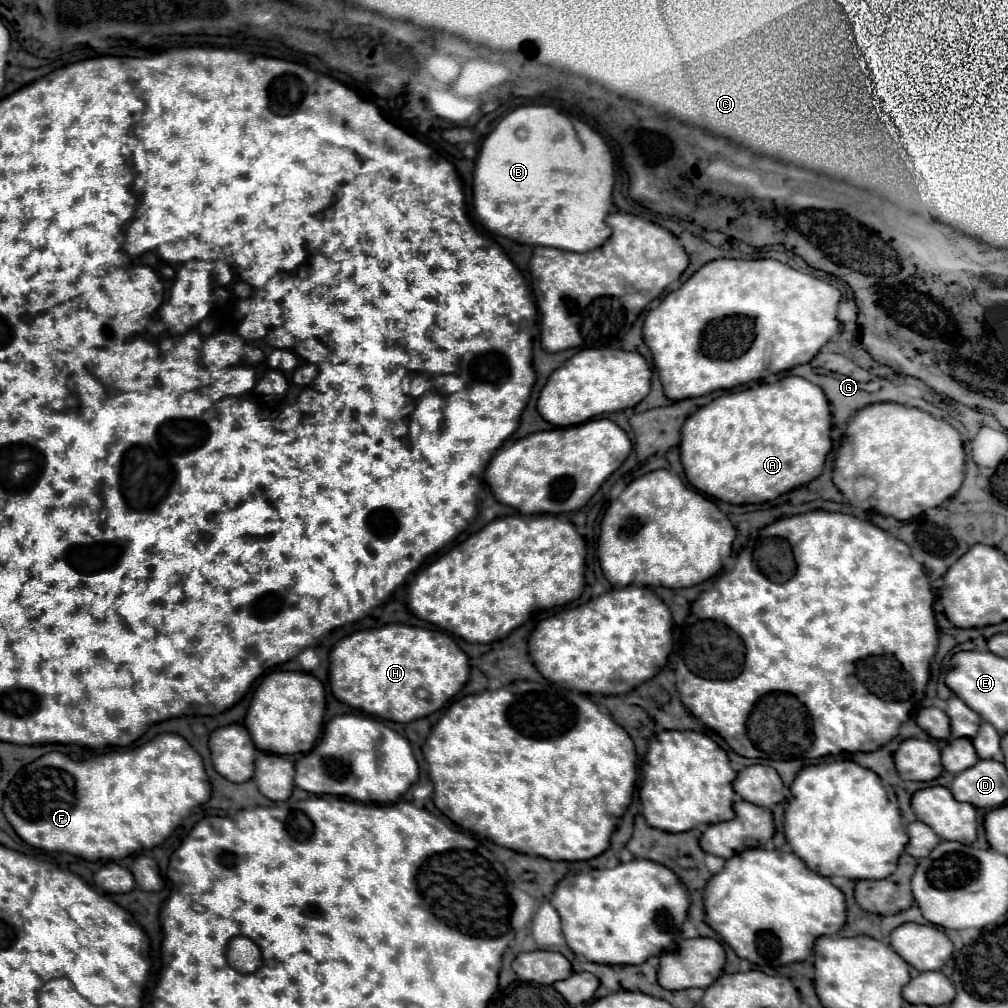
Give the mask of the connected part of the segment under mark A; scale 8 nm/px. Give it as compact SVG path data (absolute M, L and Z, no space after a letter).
M787 376L787 378L781 378L773 384L759 384L755 388L747 388L747 390L741 390L741 392L719 396L711 404L699 408L683 424L683 428L681 428L681 446L679 448L681 448L681 462L683 462L683 468L685 468L685 476L687 476L687 480L691 482L693 488L705 492L707 496L713 496L713 498L723 500L723 502L731 502L731 504L765 504L765 502L771 502L777 496L781 496L781 494L785 494L793 488L799 488L803 484L815 480L823 472L825 458L831 452L831 446L833 446L831 444L831 410L829 410L829 402L827 402L823 390L817 384L813 384L805 378Z

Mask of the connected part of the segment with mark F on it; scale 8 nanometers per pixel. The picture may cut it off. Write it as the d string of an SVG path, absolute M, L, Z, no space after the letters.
M159 734L151 742L125 750L95 754L87 760L71 760L49 752L25 766L9 784L3 812L15 832L31 846L47 852L69 852L85 860L123 860L135 852L149 850L167 840L175 828L211 798L201 756L179 734Z

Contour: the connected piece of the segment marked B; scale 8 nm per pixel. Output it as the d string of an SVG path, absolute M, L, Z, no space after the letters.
M531 104L531 106L519 106L513 112L509 112L493 128L493 132L483 140L481 152L479 152L477 162L475 162L475 172L473 172L473 206L475 206L477 220L493 234L499 234L499 236L505 236L505 238L511 238L519 244L529 244L529 246L551 246L551 248L569 250L569 252L591 252L595 248L601 248L613 234L611 226L605 220L609 216L611 206L613 206L613 186L615 186L615 162L613 162L613 154L611 154L607 142L597 132L589 130L589 144L583 144L577 138L577 132L565 114L561 114L553 106Z

